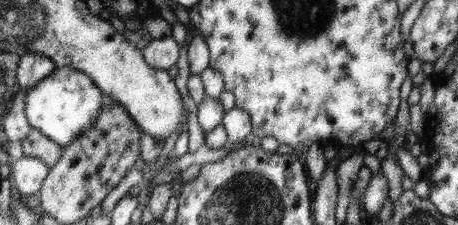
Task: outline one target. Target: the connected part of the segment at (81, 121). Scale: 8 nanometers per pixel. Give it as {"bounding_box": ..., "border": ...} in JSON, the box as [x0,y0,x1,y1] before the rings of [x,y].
{"bounding_box":[25,66,104,147],"border":[[[70,66],[56,68],[38,86],[28,88],[25,92],[25,114],[29,124],[62,147],[69,146],[90,124],[94,124],[94,120],[104,107],[102,89],[90,76]]]}

